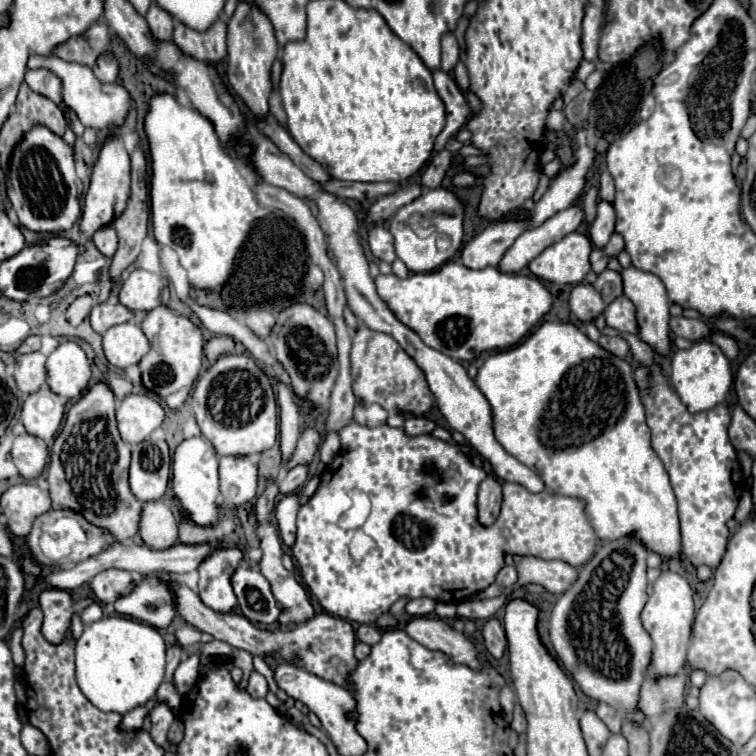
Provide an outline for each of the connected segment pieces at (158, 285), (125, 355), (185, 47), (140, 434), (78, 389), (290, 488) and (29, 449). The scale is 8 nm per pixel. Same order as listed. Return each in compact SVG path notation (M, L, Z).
M138 268L130 272L130 276L124 280L118 294L118 302L134 312L136 310L150 312L152 308L160 306L162 288L164 288L164 278L160 274L152 274Z
M134 322L112 326L102 336L104 356L116 368L128 368L132 364L138 364L148 348L148 338Z
M216 20L206 32L196 32L178 22L172 42L182 50L182 54L206 64L214 64L226 56L226 24Z
M144 394L126 396L116 410L118 432L128 444L144 442L162 424L162 420L164 408L160 406L160 402Z
M62 342L48 356L46 370L50 390L66 400L80 398L92 376L90 362L76 342Z
M306 464L294 466L294 468L290 468L290 470L284 474L284 478L280 480L280 492L282 492L282 494L292 494L294 490L302 488L306 480L308 480L308 466L306 466Z
M22 434L14 438L12 460L20 472L20 476L32 480L38 478L48 462L48 446L44 440L32 434Z

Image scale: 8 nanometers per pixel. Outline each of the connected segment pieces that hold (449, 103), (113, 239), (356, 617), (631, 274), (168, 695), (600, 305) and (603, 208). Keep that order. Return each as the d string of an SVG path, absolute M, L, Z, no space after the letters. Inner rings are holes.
M434 70L432 76L434 76L436 92L438 92L438 96L442 98L444 106L446 106L446 126L440 132L440 136L436 138L436 150L440 150L444 146L444 142L450 136L454 136L466 124L472 110L470 110L464 94L460 92L460 88L456 86L456 82L452 80L450 74L446 74L442 70Z
M112 224L100 228L94 234L94 244L104 256L114 256L116 248L118 248L118 236L116 236L116 230L112 228Z
M350 422L340 430L340 440L342 452L326 466L318 492L308 500L308 504L300 506L296 542L292 546L292 554L300 564L302 580L332 616L358 624L374 624L376 618L388 612L388 608L402 596L428 596L432 600L452 604L466 602L472 594L494 582L498 570L504 566L504 552L562 560L578 568L586 564L596 550L596 534L584 514L582 500L552 494L548 490L532 494L512 482L504 482L504 500L498 520L490 528L484 528L476 520L476 492L484 480L484 470L476 468L456 444L448 444L428 434L410 438L402 428L390 428L388 424L368 428L356 422ZM350 490L368 494L372 502L372 510L362 524L362 532L374 540L374 548L360 560L360 564L354 564L350 558L354 530L346 530L338 524L340 516L348 510Z
M634 266L622 270L622 280L624 280L624 294L634 302L636 306L636 320L638 320L638 338L646 342L656 354L668 356L672 350L672 338L670 338L670 302L666 288L662 280L656 274L638 270Z
M162 682L160 688L158 688L158 692L156 692L156 700L166 702L170 708L178 708L182 698L180 698L180 694L176 692L174 684L170 684L170 682Z
M590 284L574 286L570 292L568 304L570 304L570 310L576 314L576 318L582 322L592 322L606 308L604 300Z
M600 200L598 202L596 220L590 226L590 238L592 238L592 244L596 248L602 248L608 242L608 238L612 236L612 232L614 232L614 218L616 218L614 206L610 202L606 202L606 200Z

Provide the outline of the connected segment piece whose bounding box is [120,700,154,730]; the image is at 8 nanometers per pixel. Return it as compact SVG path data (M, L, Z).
M150 700L142 708L136 708L136 710L128 712L128 714L124 714L122 716L122 722L120 722L120 728L124 728L124 730L140 730L142 728L142 720L152 710L152 706L154 706L154 700Z

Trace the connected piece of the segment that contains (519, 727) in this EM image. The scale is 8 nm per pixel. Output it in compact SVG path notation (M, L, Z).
M518 704L514 706L514 718L512 718L512 722L510 722L510 728L516 730L518 734L526 730L526 718L524 718L524 712L522 712L522 708L520 708Z

